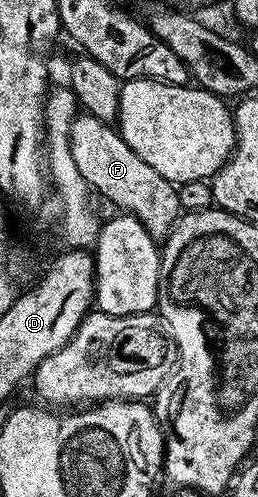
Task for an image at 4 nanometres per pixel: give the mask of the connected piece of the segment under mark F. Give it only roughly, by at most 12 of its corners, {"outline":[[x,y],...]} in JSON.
{"outline":[[88,112],[70,132],[95,194],[165,239],[178,186],[148,167],[111,122]]}

